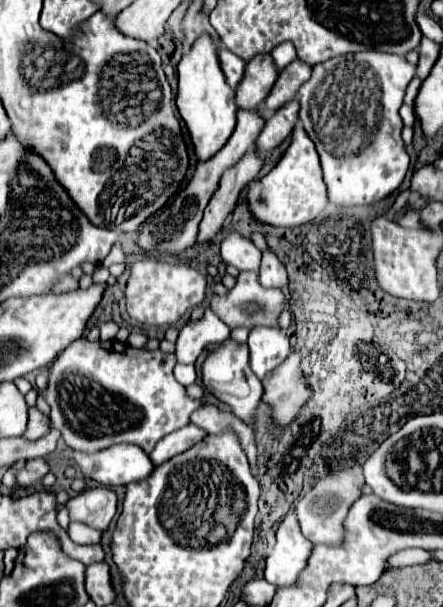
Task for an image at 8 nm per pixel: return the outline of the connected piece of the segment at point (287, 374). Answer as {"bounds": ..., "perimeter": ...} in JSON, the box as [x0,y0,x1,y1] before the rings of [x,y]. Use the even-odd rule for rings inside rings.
{"bounds":[263,349,311,429],"perimeter":[[[293,349],[291,355],[263,379],[263,403],[271,409],[273,427],[283,429],[311,399],[307,375],[301,371],[301,353]]]}

